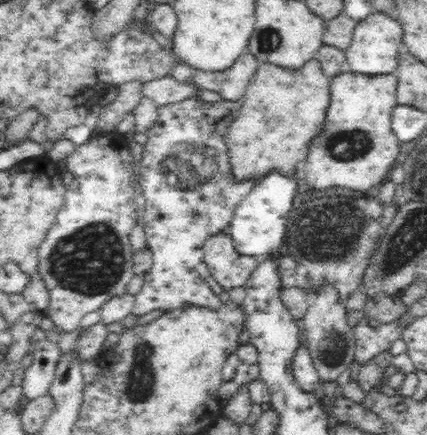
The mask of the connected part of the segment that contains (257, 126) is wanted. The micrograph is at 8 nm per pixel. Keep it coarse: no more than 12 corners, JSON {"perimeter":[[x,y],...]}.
{"perimeter":[[260,62],[228,144],[236,177],[299,172],[331,77]]}

